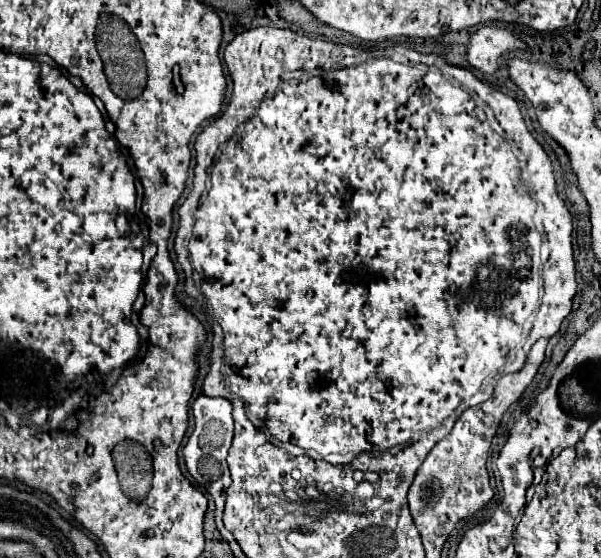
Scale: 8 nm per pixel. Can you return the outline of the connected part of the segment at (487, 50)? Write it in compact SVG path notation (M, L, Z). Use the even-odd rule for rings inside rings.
M484 26L470 38L468 62L486 74L494 74L500 68L500 58L516 50L528 50L528 46L504 28Z

